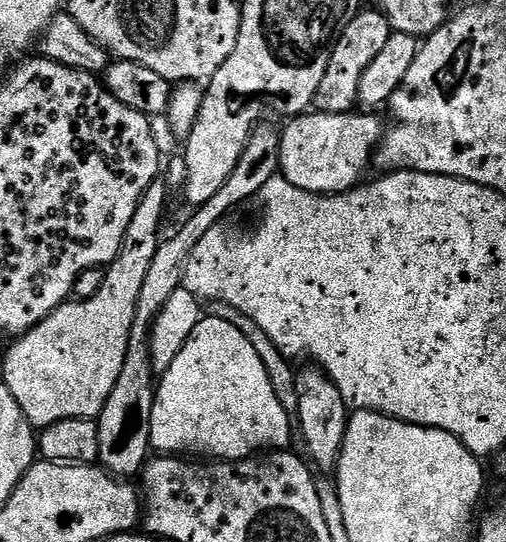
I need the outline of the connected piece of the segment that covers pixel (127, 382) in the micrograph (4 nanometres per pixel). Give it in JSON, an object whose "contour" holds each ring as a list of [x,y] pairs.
{"contour":[[[267,126],[256,127],[251,133],[237,166],[233,166],[233,174],[229,174],[229,182],[225,182],[225,186],[221,186],[221,190],[217,190],[217,194],[209,198],[209,202],[198,205],[192,211],[195,213],[168,240],[167,237],[160,239],[157,254],[153,254],[153,266],[149,266],[149,271],[145,274],[145,282],[141,285],[141,294],[137,298],[135,321],[129,334],[125,366],[121,366],[121,378],[117,378],[117,386],[113,386],[113,394],[109,394],[97,418],[98,463],[116,478],[138,477],[152,451],[151,415],[155,401],[157,373],[155,367],[151,365],[151,328],[162,312],[165,302],[169,302],[169,297],[183,287],[183,275],[185,266],[189,266],[189,254],[193,254],[197,242],[201,242],[201,237],[207,231],[220,227],[226,221],[223,219],[238,204],[243,204],[246,200],[254,201],[265,186],[265,182],[280,175],[280,133],[276,129],[274,132],[271,128],[263,127]]]}

